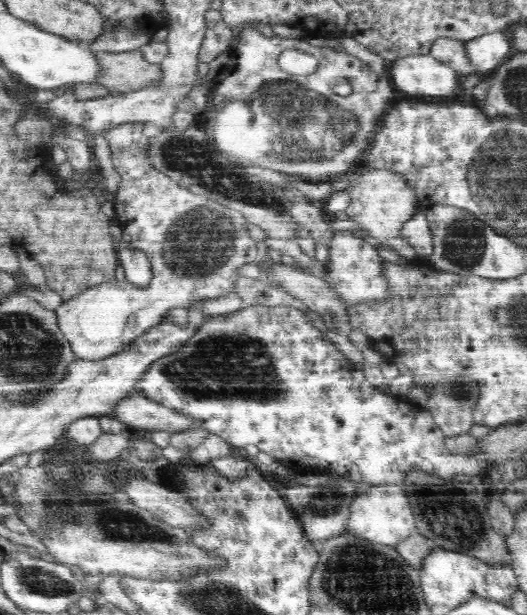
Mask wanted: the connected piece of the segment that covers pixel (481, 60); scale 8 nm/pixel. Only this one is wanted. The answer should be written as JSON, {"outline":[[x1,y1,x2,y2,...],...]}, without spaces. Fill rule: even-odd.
{"outline":[[502,31,469,40,466,46,470,63,480,74,494,71,510,57,511,52,510,40]]}

